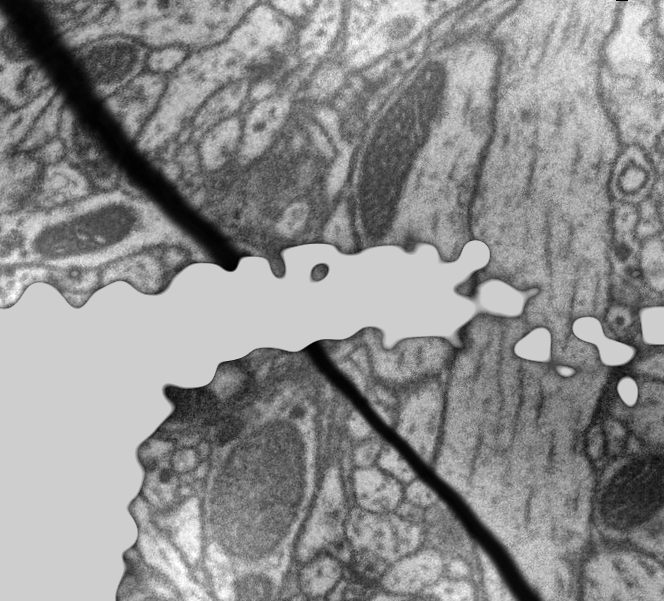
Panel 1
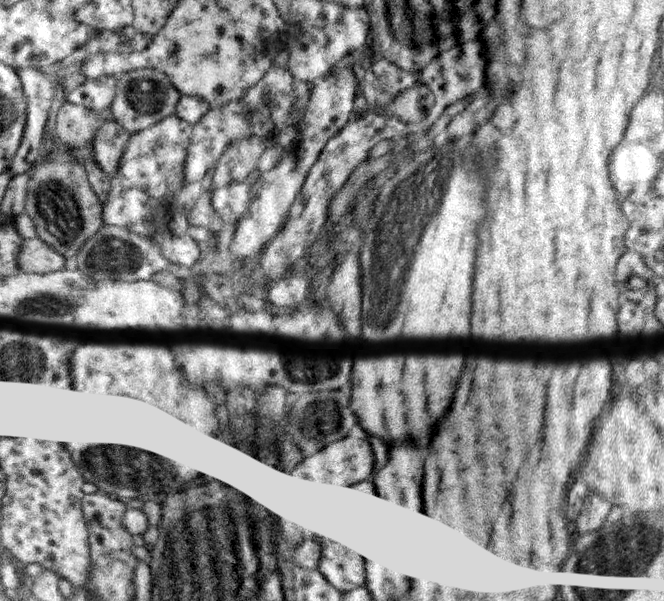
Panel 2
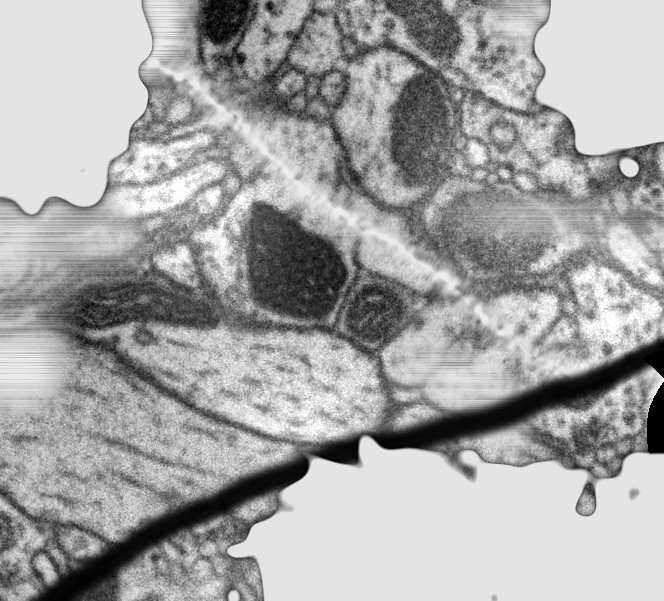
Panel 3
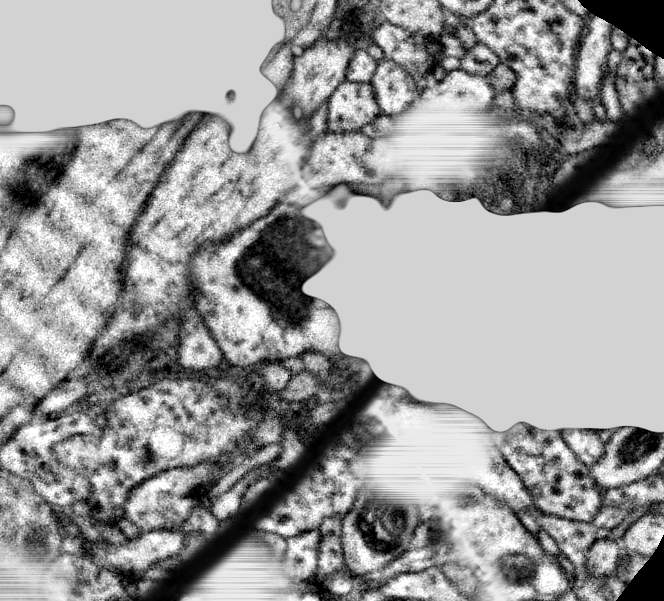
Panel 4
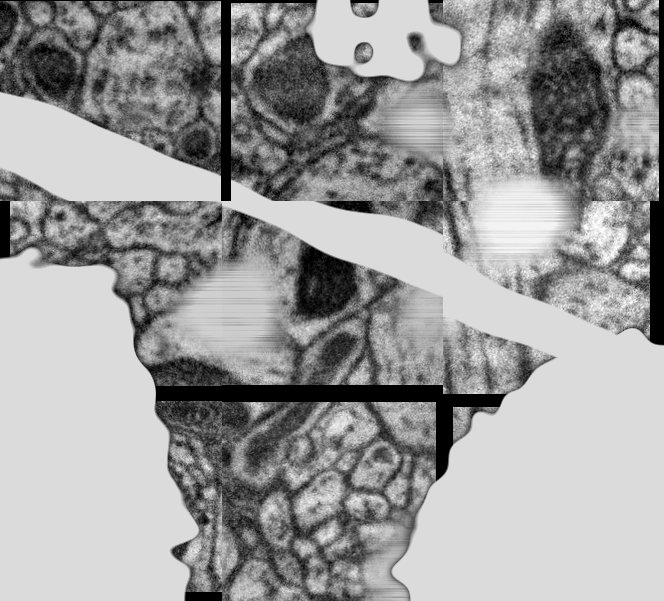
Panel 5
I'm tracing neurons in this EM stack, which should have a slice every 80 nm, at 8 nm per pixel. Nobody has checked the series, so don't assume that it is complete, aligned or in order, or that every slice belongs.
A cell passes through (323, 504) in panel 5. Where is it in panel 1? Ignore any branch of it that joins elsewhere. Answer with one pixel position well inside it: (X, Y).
(316, 579)

